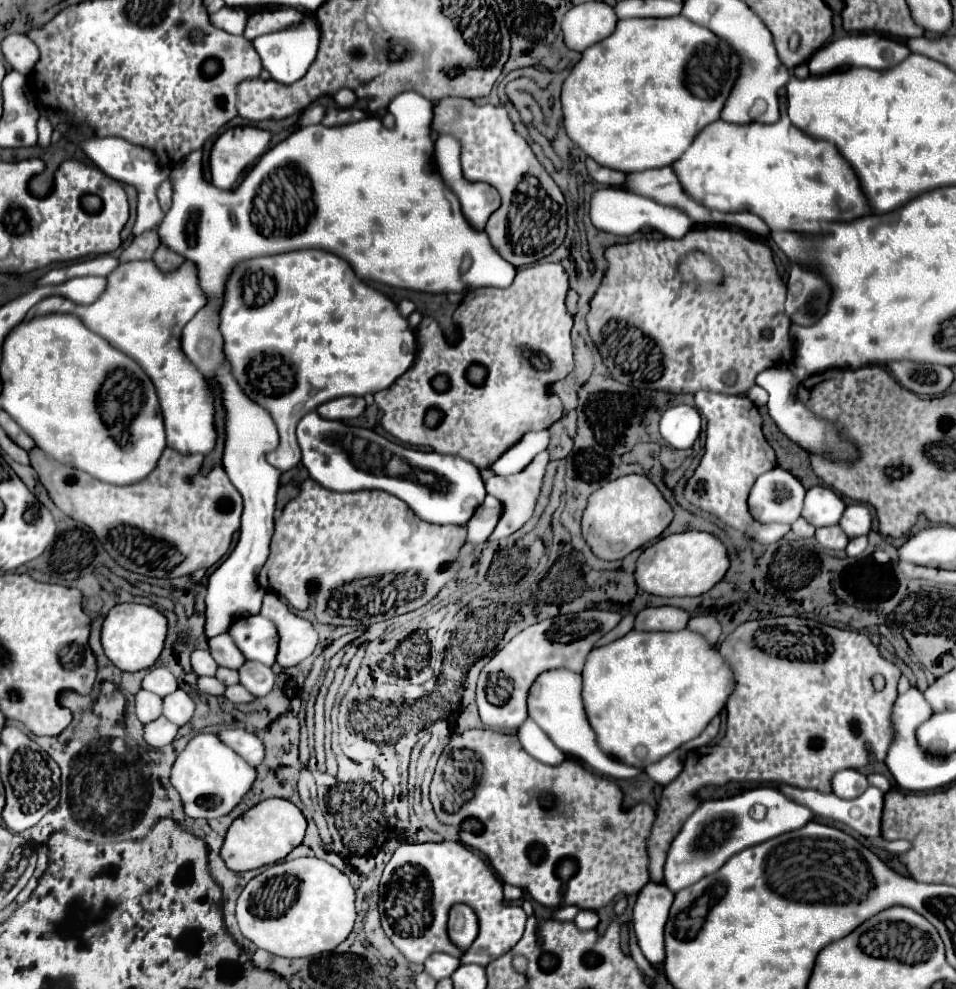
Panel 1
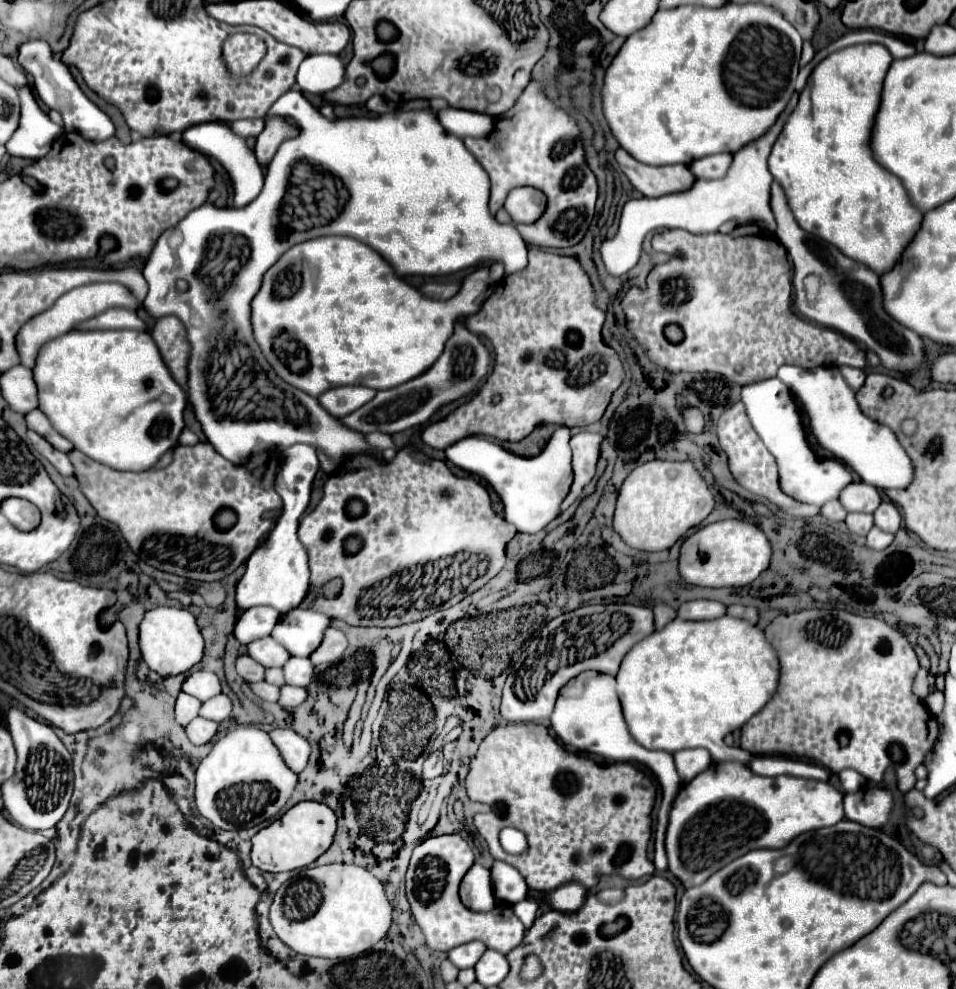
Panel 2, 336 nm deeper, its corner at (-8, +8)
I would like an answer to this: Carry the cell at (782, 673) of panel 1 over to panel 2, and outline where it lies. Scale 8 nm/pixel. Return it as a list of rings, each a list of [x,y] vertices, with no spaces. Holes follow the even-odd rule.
[[[807,609],[807,611],[797,611],[797,613],[791,613],[791,615],[779,615],[775,621],[769,623],[767,627],[767,639],[769,643],[777,649],[779,653],[779,661],[781,661],[781,679],[779,679],[779,689],[775,693],[775,697],[761,709],[761,713],[753,715],[741,729],[741,747],[747,749],[749,753],[757,753],[757,755],[789,755],[789,753],[795,753],[795,755],[809,755],[811,759],[819,761],[823,767],[827,769],[833,769],[835,773],[839,773],[841,769],[857,769],[857,773],[861,773],[865,779],[869,781],[875,781],[875,783],[881,783],[883,781],[883,773],[885,769],[891,765],[891,757],[889,757],[889,747],[893,743],[901,745],[905,749],[905,759],[903,763],[895,765],[897,769],[897,787],[901,793],[907,793],[915,787],[915,769],[917,765],[921,765],[929,753],[929,747],[925,747],[925,741],[927,741],[927,735],[929,735],[929,727],[927,727],[927,721],[931,719],[931,713],[929,709],[925,707],[925,703],[913,693],[913,679],[919,671],[919,661],[917,661],[917,655],[913,651],[913,647],[909,645],[907,637],[887,625],[883,619],[877,619],[877,617],[861,617],[861,615],[855,615],[855,613],[849,613],[849,611],[841,611],[841,609]],[[887,643],[889,645],[889,651],[883,653],[879,651],[879,647]]]

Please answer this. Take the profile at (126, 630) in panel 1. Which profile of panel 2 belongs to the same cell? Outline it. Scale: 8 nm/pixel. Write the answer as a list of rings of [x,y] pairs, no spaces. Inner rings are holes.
[[[157,607],[147,611],[141,623],[139,645],[141,645],[141,655],[149,665],[149,669],[159,673],[161,677],[171,677],[189,671],[201,661],[205,649],[203,635],[197,627],[195,617],[187,609],[177,609],[177,607]]]

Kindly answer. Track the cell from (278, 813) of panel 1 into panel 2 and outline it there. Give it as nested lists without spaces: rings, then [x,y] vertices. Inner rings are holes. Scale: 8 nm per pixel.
[[[315,801],[297,803],[279,821],[261,829],[251,839],[253,841],[251,861],[261,871],[269,871],[269,873],[293,871],[293,869],[307,867],[313,861],[317,861],[331,847],[335,831],[337,831],[337,817],[327,805],[315,803]]]

